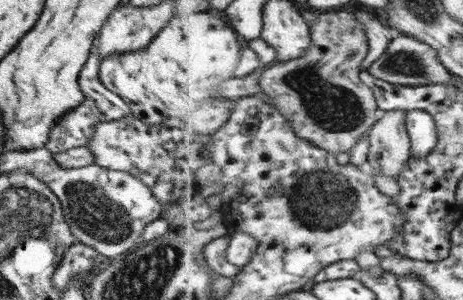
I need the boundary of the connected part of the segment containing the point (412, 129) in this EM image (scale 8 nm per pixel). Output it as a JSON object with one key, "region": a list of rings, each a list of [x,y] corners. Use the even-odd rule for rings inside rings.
{"region":[[[422,109],[408,111],[406,121],[412,143],[412,157],[426,157],[438,142],[438,128],[434,116]]]}

